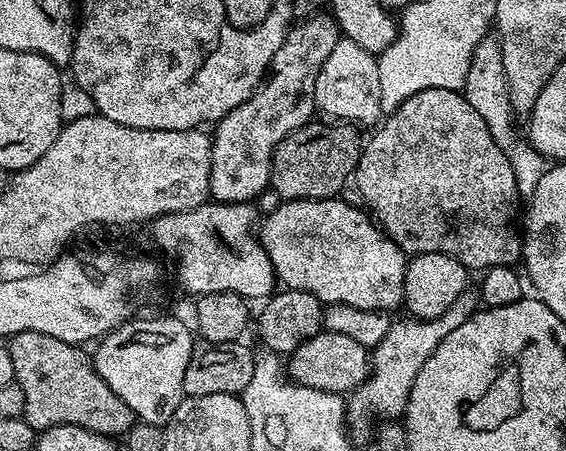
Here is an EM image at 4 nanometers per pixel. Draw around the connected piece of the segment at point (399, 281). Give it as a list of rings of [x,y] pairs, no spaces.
[[[336,196],[283,200],[264,222],[262,219],[257,237],[273,264],[276,279],[286,289],[309,292],[324,304],[336,302],[362,310],[395,312],[395,309],[403,306],[408,255],[404,254],[403,249],[383,231],[382,226],[366,209],[358,210],[341,199],[342,197]]]

